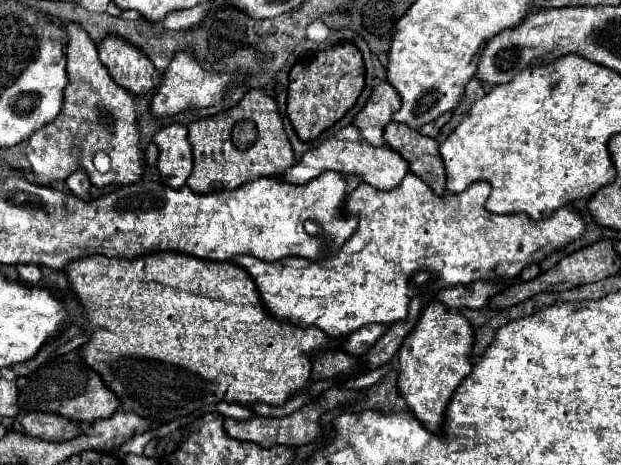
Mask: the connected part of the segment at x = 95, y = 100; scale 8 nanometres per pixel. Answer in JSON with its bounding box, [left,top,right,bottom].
[27,24,145,188]

